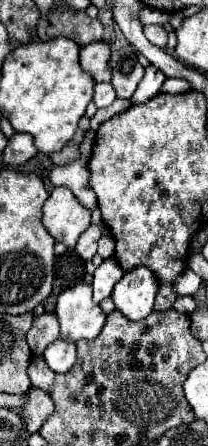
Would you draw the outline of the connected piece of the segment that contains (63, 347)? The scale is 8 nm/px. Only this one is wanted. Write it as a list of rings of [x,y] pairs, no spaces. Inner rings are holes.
[[[58,338],[44,350],[46,364],[56,372],[68,372],[76,362],[76,344]]]

